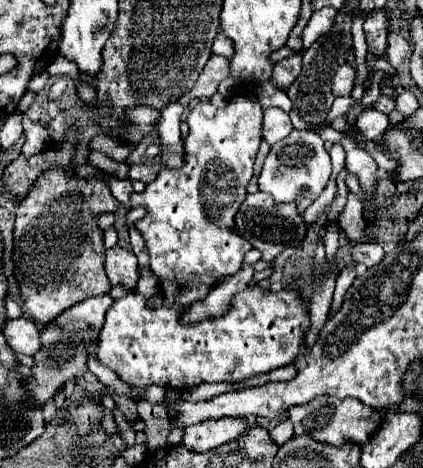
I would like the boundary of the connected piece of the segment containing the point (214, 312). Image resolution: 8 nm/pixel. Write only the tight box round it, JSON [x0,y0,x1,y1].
[183,264,253,324]

